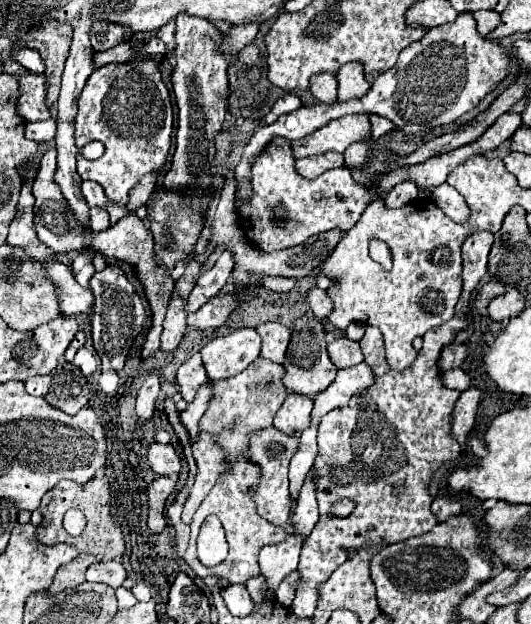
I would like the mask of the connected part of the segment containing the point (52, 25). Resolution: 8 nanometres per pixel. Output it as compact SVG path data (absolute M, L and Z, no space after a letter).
M46 21L38 29L26 33L22 43L26 47L38 49L44 59L44 65L46 65L44 75L48 79L46 105L52 107L60 95L62 71L64 71L64 63L70 51L70 43L72 43L72 27L68 23Z

